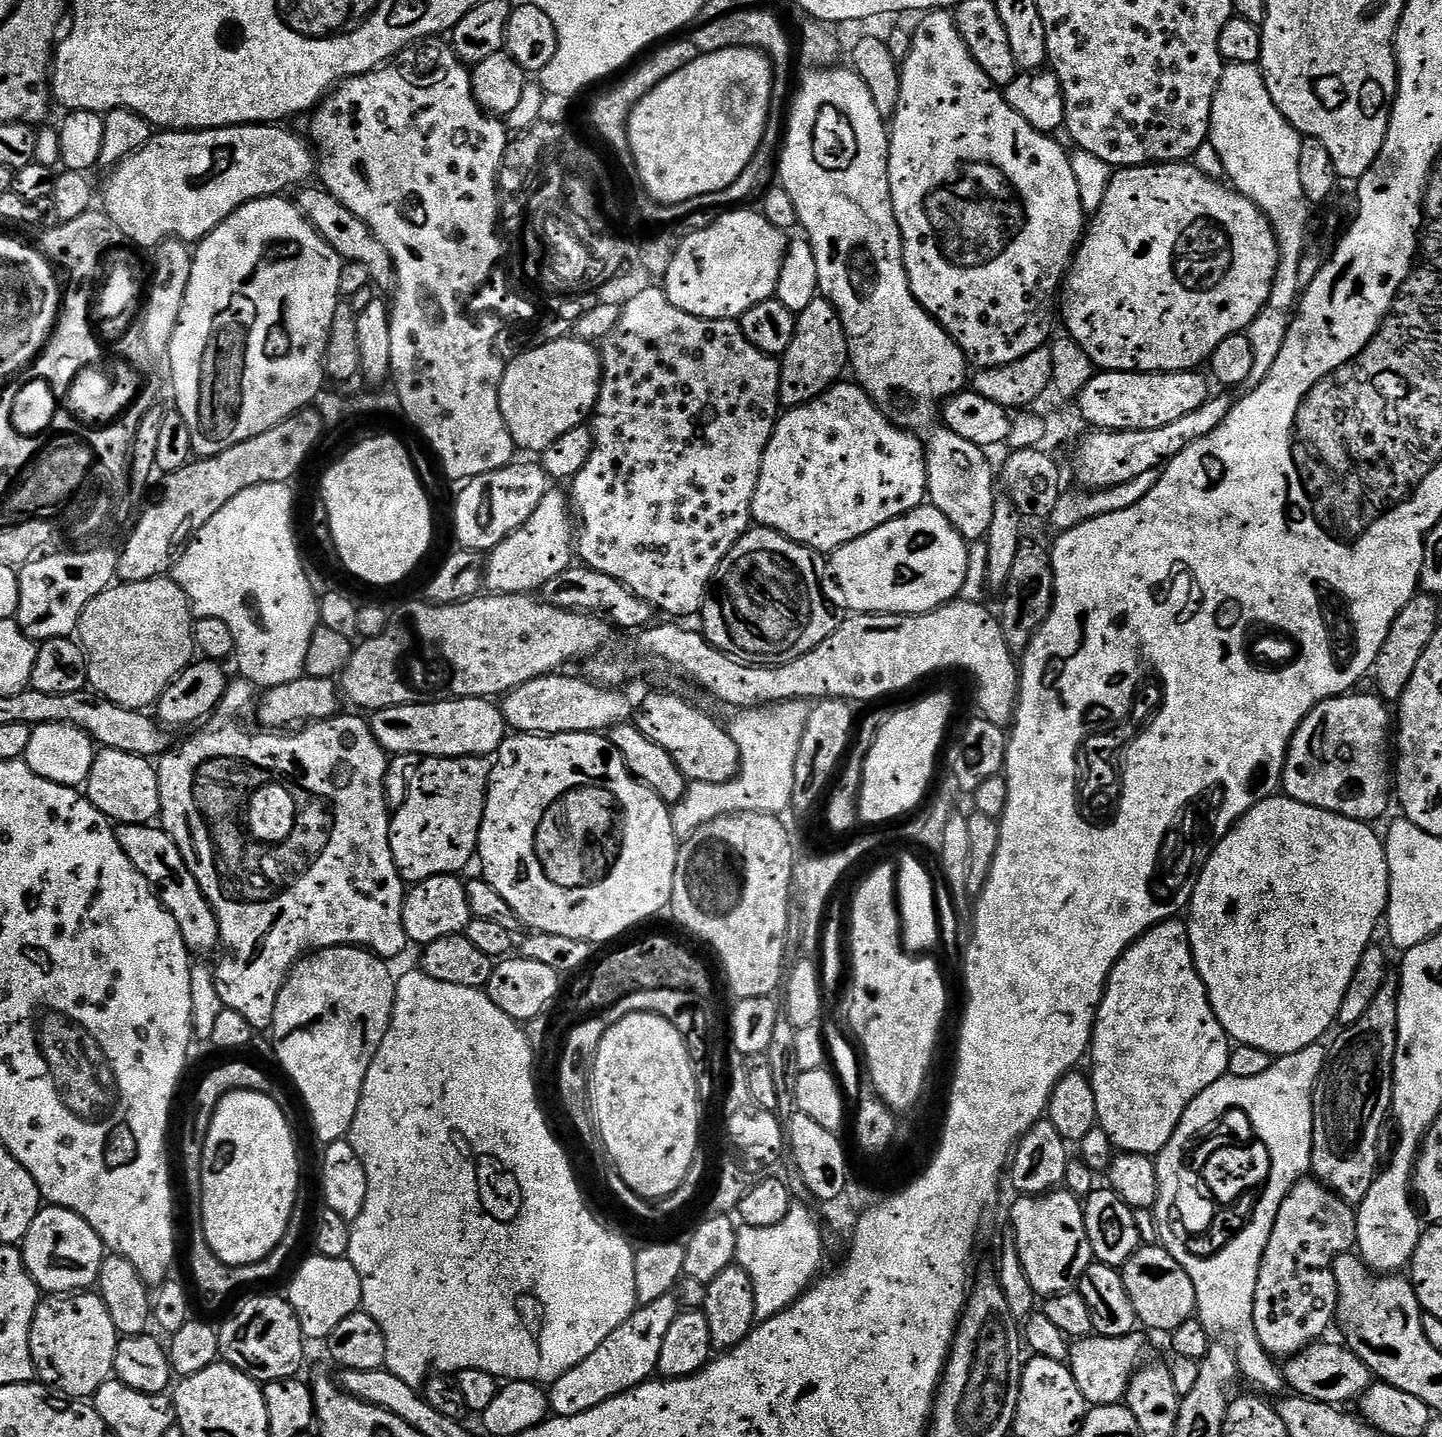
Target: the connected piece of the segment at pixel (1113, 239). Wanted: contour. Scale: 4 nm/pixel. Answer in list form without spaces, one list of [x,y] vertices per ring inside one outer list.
[[[1177,162],[1175,164],[1143,164],[1137,168],[1121,168],[1113,171],[1110,186],[1106,186],[1106,198],[1102,198],[1102,206],[1091,217],[1086,231],[1080,241],[1080,246],[1076,250],[1076,255],[1072,257],[1072,267],[1068,269],[1062,285],[1062,324],[1068,327],[1067,335],[1085,351],[1089,360],[1097,369],[1106,372],[1187,372],[1189,370],[1199,369],[1200,363],[1207,361],[1212,352],[1222,342],[1222,338],[1243,333],[1254,322],[1254,318],[1259,315],[1260,311],[1268,303],[1272,293],[1272,283],[1276,280],[1276,271],[1280,265],[1280,247],[1276,241],[1278,233],[1272,228],[1271,222],[1266,218],[1266,214],[1250,198],[1246,198],[1241,192],[1229,186],[1227,183],[1219,180],[1211,180],[1206,174],[1202,174],[1196,169],[1195,163]]]

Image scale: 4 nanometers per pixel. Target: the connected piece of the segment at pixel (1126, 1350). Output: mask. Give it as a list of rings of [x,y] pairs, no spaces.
[[[1139,1331],[1129,1336],[1091,1335],[1075,1341],[1069,1347],[1067,1363],[1082,1390],[1082,1398],[1089,1404],[1119,1404],[1128,1395],[1128,1385],[1132,1383],[1141,1367],[1140,1359],[1144,1356],[1144,1340]]]

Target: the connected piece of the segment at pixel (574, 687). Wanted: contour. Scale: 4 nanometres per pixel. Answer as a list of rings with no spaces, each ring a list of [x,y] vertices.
[[[564,674],[539,676],[503,697],[504,722],[509,729],[520,734],[542,736],[567,732],[603,733],[615,728],[617,724],[625,723],[633,715],[634,704],[623,696],[623,691],[602,688],[598,684],[588,683],[583,678],[575,680],[572,676],[560,675]]]

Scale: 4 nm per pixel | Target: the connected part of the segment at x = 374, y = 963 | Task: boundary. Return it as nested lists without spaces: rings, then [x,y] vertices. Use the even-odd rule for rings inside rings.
[[[322,948],[297,960],[276,999],[270,1029],[272,1048],[285,1074],[296,1083],[321,1145],[345,1139],[352,1129],[366,1070],[370,1070],[370,1062],[374,1062],[374,1054],[378,1054],[378,1046],[382,1046],[392,1021],[396,980],[384,964],[387,963],[381,957],[366,948]]]

